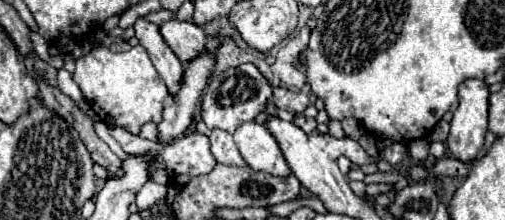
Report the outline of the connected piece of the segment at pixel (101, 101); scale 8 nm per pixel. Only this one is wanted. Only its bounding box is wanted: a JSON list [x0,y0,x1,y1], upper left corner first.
[73,44,169,136]

